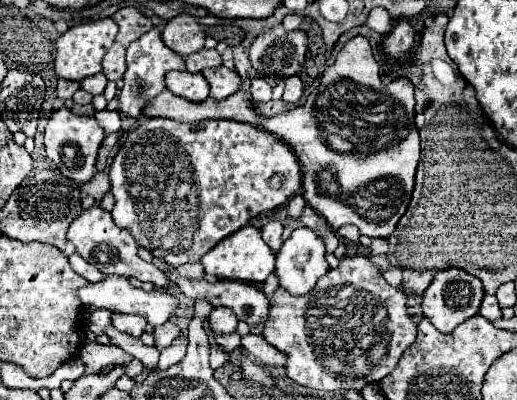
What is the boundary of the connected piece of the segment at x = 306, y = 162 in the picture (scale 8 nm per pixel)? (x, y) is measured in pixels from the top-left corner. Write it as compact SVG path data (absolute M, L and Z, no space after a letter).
M362 36L346 42L346 46L336 56L334 66L330 66L324 72L320 86L310 92L306 104L300 108L268 118L254 110L254 102L250 100L248 92L242 92L242 90L218 102L206 98L204 102L194 104L180 96L174 96L164 88L156 98L152 98L144 106L142 114L148 118L156 118L156 116L174 118L178 122L236 120L280 136L286 144L292 146L292 150L300 160L302 176L304 176L302 180L304 200L318 214L322 214L334 230L338 230L344 224L354 224L358 226L360 234L368 238L388 238L394 232L398 220L404 216L412 198L414 174L420 160L420 136L418 136L418 128L414 126L414 88L412 88L412 82L406 78L398 78L388 86L382 84L380 66L372 56L370 42Z

